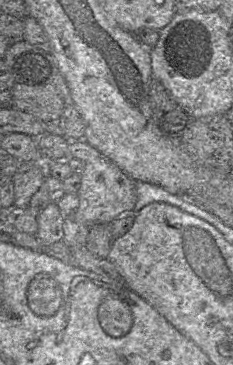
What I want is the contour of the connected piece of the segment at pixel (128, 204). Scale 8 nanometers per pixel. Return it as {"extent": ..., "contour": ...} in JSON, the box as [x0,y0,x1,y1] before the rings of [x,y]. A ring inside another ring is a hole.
{"extent":[68,139,136,226],"contour":[[[85,139],[70,141],[68,158],[80,159],[85,165],[81,173],[80,189],[77,192],[79,207],[72,217],[75,221],[87,226],[108,224],[112,220],[134,211],[136,203],[135,181],[88,144]]]}

